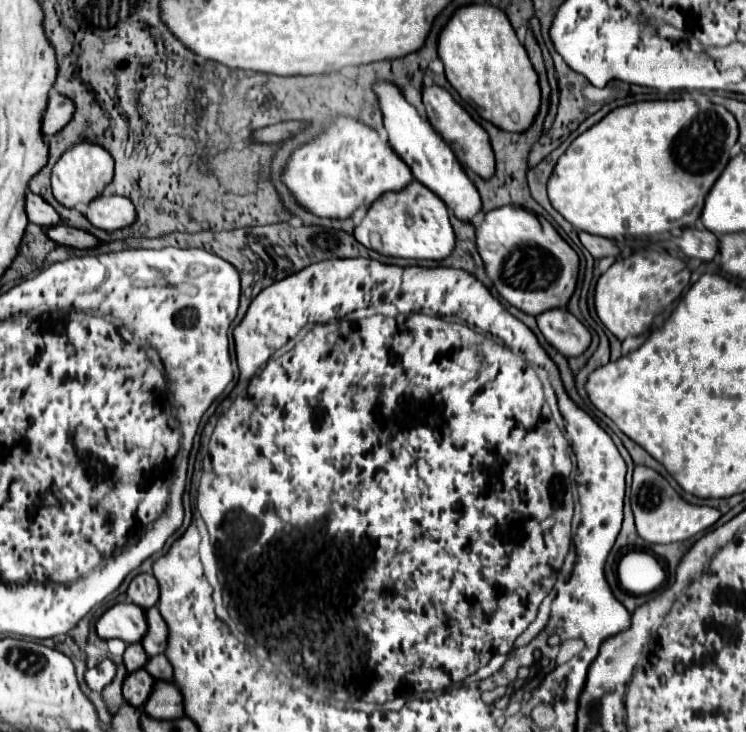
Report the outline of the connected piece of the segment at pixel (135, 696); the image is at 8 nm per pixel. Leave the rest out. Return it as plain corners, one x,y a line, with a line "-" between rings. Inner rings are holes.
141,668
137,672
127,674
127,680
123,682
123,696
131,706
141,708
141,704
147,700
147,696
153,690
153,684
155,680
151,680
151,676

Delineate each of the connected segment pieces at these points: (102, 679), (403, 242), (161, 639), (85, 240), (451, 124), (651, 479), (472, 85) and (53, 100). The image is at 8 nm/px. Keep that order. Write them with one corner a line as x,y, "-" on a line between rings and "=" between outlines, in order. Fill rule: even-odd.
103,660
101,664
97,664
95,668
87,670
85,672
85,684
95,690
95,692
101,692
115,676
115,664
111,660
=
417,180
403,188
403,192
387,192
387,196
379,196
379,200
367,210
361,224
355,226
353,236
363,246
393,258
443,260
455,248
455,234
447,206
437,194
=
147,608
147,636
143,636
141,644
149,656
165,652
167,626
157,608
=
61,224
61,226
53,226
47,230
49,238
55,240
57,244
63,244
63,246
71,246
71,248
81,248
81,250
87,250
87,248
97,248
101,244
101,240
97,240
93,234
89,232
83,232
79,228
71,228
67,224
=
439,86
423,88
423,104
425,104
431,126
435,128
435,132
439,132
443,136
443,140
447,140
447,144
455,152
459,164
463,166
463,170
473,172
479,178
491,176
491,172
495,172
495,156
491,152
487,132
451,98
451,94
447,90
443,90
=
635,466
631,484
631,508
635,514
635,526
639,536
651,544
669,544
687,540
697,532
711,528
721,518
721,512
717,508
685,502
671,488
671,484
649,466
=
475,4
457,10
439,36
439,58
445,64
449,84
465,102
481,108
483,120
507,132
531,128
541,108
539,78
511,22
499,8
=
51,90
49,106
43,114
43,134
53,136
55,132
63,130
71,122
73,114
75,114
73,100
67,100
67,96
59,96
59,92

